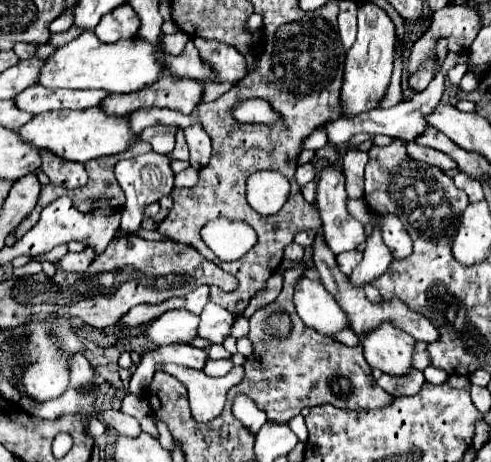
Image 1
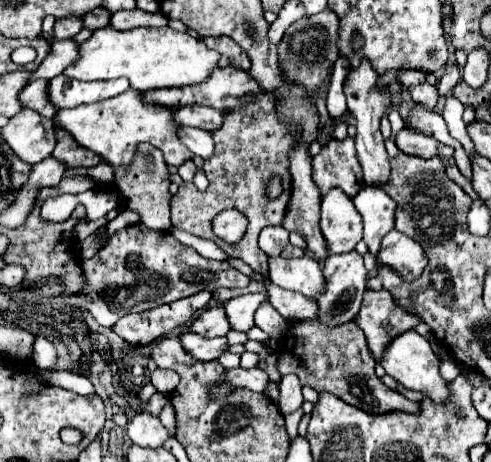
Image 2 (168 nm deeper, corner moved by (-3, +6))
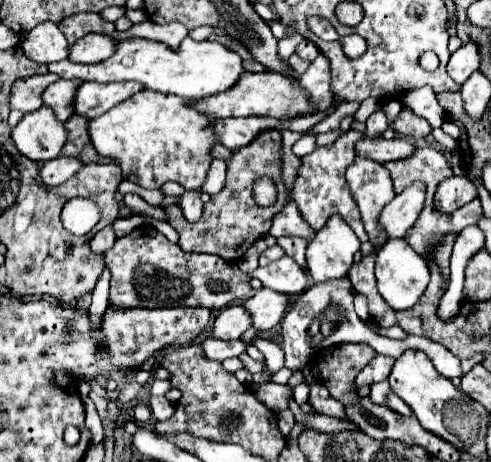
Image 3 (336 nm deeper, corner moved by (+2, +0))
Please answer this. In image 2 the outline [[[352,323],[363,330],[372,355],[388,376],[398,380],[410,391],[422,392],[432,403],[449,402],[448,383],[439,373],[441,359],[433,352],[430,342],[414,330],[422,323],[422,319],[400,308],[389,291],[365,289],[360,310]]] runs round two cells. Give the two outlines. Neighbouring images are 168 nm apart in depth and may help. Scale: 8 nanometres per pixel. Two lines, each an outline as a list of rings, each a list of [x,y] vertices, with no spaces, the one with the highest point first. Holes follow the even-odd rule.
[[[365,289],[360,310],[352,323],[363,330],[372,355],[379,361],[395,336],[416,328],[422,319],[400,308],[389,291]]]
[[[411,329],[395,336],[394,340],[387,344],[377,363],[383,366],[388,376],[398,380],[404,388],[422,392],[424,396],[431,399],[432,403],[446,403],[449,402],[450,389],[439,373],[440,360],[440,357],[433,352],[430,342],[416,330]]]

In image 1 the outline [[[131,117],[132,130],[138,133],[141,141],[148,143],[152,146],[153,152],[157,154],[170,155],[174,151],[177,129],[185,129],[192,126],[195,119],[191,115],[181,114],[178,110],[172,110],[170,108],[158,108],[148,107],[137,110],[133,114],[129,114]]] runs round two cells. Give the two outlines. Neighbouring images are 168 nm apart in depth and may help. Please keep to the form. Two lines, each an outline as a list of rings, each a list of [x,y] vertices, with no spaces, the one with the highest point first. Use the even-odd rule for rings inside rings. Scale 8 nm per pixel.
[[[158,107],[137,110],[137,112],[129,114],[129,117],[131,117],[132,130],[135,130],[138,135],[149,127],[171,125],[176,126],[177,129],[185,129],[192,126],[195,122],[191,115],[181,114],[180,111],[170,108]]]
[[[160,125],[149,127],[139,134],[141,141],[152,146],[157,154],[170,155],[174,151],[177,135],[177,127]]]

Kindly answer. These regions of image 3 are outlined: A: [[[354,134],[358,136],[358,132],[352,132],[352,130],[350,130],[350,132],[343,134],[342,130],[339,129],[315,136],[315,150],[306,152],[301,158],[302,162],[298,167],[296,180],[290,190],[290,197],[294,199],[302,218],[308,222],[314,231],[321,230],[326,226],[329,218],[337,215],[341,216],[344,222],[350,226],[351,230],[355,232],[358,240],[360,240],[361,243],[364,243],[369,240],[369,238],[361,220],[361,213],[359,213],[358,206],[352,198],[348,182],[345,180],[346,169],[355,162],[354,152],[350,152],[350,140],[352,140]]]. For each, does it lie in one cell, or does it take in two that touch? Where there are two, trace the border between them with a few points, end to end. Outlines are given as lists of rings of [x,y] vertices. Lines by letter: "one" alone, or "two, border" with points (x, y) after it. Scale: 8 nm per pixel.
A: two, border (343, 135), (340, 135), (332, 145), (315, 147)

